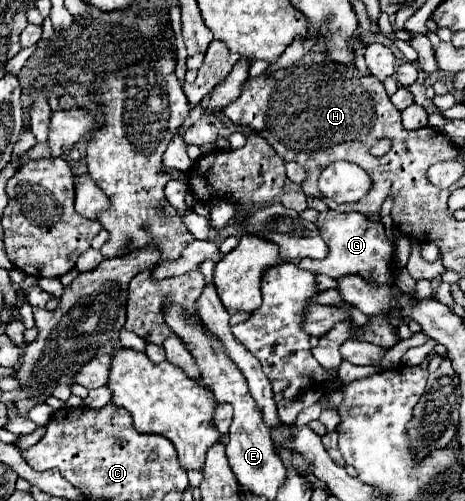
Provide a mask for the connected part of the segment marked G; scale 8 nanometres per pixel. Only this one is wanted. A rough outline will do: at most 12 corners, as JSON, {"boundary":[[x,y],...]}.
{"boundary":[[334,210],[316,226],[330,252],[298,268],[392,282],[382,222]]}

